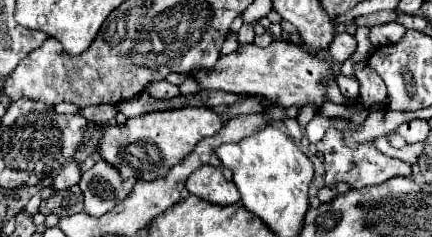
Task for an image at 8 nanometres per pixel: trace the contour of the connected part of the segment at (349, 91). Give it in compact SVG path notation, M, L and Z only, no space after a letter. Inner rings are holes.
M338 75L336 83L338 83L338 87L340 87L340 91L342 91L344 99L346 99L344 105L350 105L350 101L354 103L354 101L358 99L358 81L356 81L356 77L350 77L350 79L348 79L348 77Z

